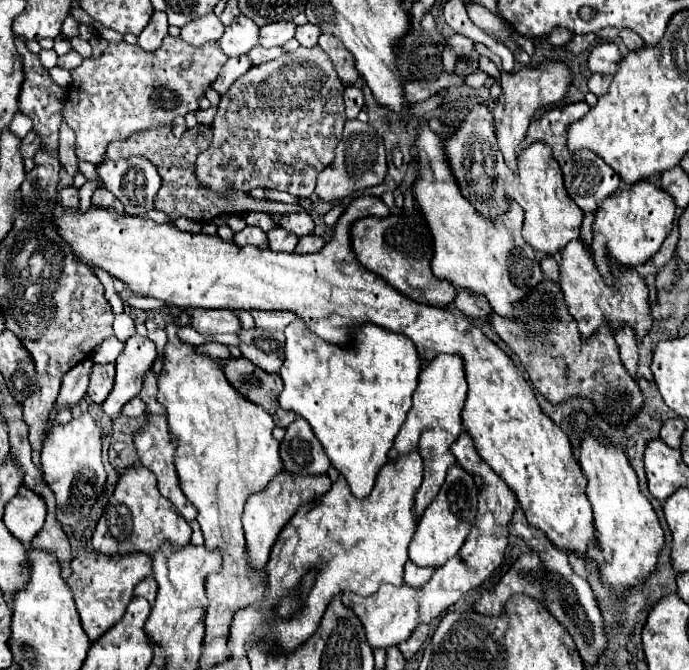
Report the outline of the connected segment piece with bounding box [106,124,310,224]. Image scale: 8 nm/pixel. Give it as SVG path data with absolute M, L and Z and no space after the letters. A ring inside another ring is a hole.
M196 124L194 128L186 130L186 134L182 138L176 138L172 134L170 126L150 128L146 132L138 132L134 136L126 138L126 140L112 142L106 150L106 158L118 160L118 158L130 158L130 156L138 154L138 156L144 156L146 160L150 160L158 168L158 174L162 176L162 188L160 188L160 194L156 196L156 208L166 212L170 216L170 220L186 216L194 222L206 224L206 222L212 222L214 218L218 218L222 214L246 214L246 212L268 212L268 214L278 212L278 214L284 214L284 212L302 212L302 210L310 208L310 204L306 204L306 200L296 204L296 206L290 206L290 204L282 204L282 202L254 200L244 192L240 192L240 194L228 192L224 196L224 194L214 194L214 192L202 188L196 182L196 176L194 176L194 162L196 162L198 152L204 152L208 148L210 140L212 140L212 128L206 126L206 124Z

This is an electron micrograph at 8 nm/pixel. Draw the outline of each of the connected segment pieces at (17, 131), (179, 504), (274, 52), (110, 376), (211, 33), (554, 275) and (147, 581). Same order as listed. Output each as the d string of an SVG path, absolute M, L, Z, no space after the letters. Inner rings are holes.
M18 112L18 114L14 116L14 120L12 120L12 124L10 124L8 128L10 128L10 132L12 132L14 136L24 138L24 136L32 130L32 120L30 120L26 114Z
M148 414L146 416L146 422L140 430L134 432L134 446L136 446L136 454L138 454L138 460L144 468L148 468L150 472L154 472L156 480L158 480L158 490L164 498L168 498L176 510L190 522L196 518L196 508L190 504L190 500L186 500L180 484L178 484L178 476L176 476L176 468L174 468L174 462L172 462L172 454L174 454L174 444L172 444L172 436L168 432L168 424L166 424L166 418L164 416L156 416L156 414Z
M258 44L258 46L252 48L252 52L248 54L248 58L250 58L252 66L260 66L260 64L264 64L264 62L270 62L270 60L282 56L282 54L284 54L282 48L270 48L270 50L266 50L266 48L262 48L262 46Z
M94 364L90 370L88 396L92 402L102 404L114 386L114 364Z
M208 14L208 16L202 16L202 18L186 24L182 28L180 38L184 42L188 42L190 46L202 46L206 42L220 40L222 34L224 34L224 24L220 22L220 18L216 14Z
M544 256L540 260L540 266L542 266L542 272L546 276L550 276L550 280L554 280L554 282L560 280L560 266L558 266L558 262L556 262L554 256Z
M148 576L148 578L144 578L144 580L134 588L134 596L144 596L150 604L154 604L156 590L158 590L158 584L156 584L154 576Z

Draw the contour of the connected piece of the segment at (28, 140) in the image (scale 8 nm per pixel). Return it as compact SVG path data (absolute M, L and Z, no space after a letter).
M30 132L30 134L22 140L22 144L20 144L20 154L22 154L22 158L34 158L34 154L38 152L40 146L42 146L40 138L38 138L34 132Z

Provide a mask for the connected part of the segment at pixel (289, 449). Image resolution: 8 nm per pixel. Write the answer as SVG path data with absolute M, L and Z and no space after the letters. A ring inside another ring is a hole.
M300 418L286 428L284 440L280 442L280 458L282 458L284 470L290 474L328 474L328 468L330 468L330 460L322 452L322 446L316 440L310 424L306 424L306 420L300 420Z

